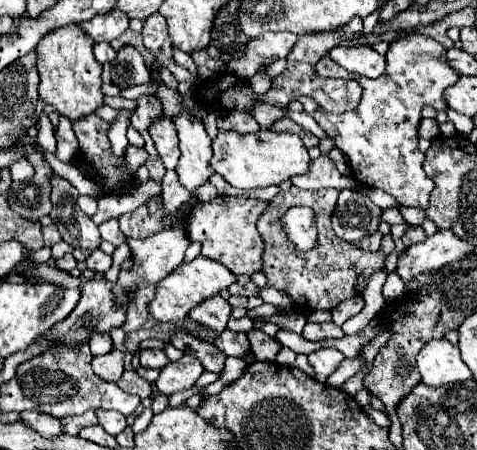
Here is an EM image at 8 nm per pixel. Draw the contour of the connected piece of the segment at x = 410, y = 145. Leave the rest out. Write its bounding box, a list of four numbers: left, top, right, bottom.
[298,33,460,209]

